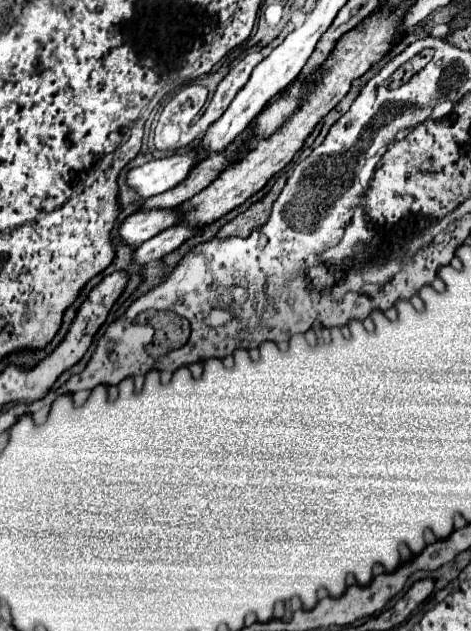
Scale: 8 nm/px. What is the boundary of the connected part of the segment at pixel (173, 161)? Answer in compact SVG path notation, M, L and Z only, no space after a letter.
M190 151L176 153L130 169L126 175L126 183L140 197L148 199L152 195L158 195L176 187L180 181L188 177L192 167L194 167L194 161L190 161Z

